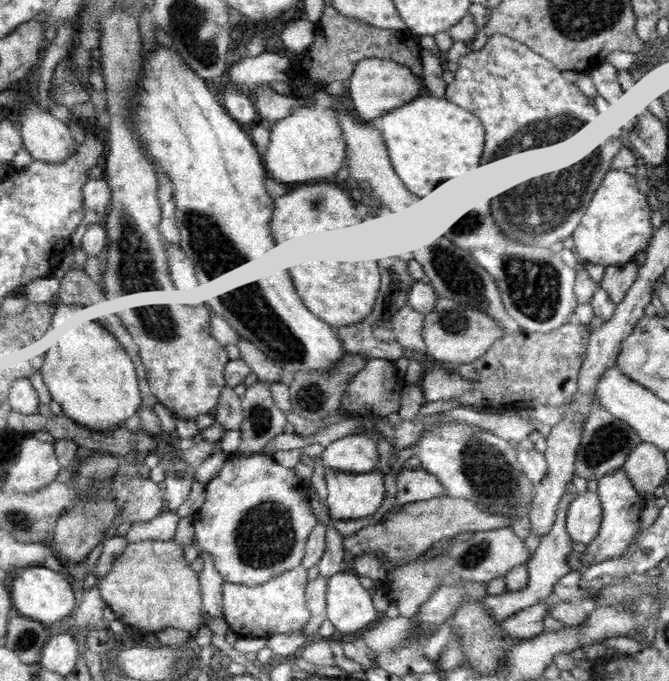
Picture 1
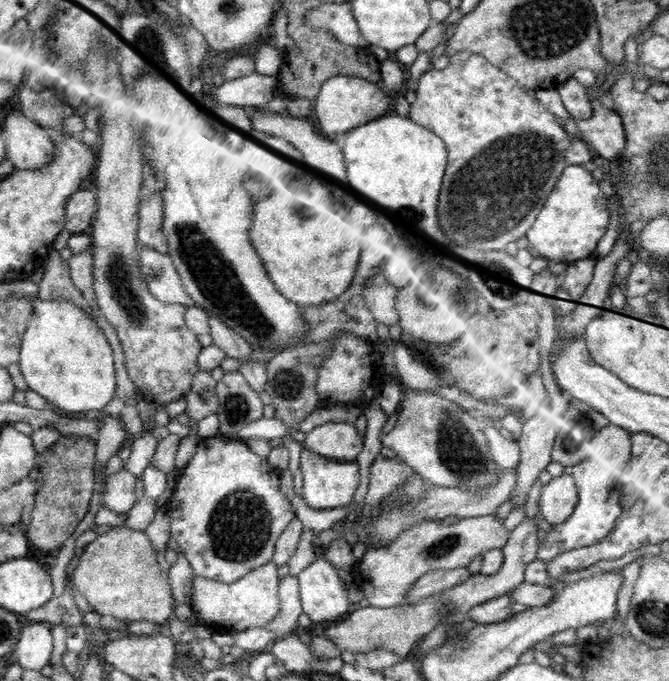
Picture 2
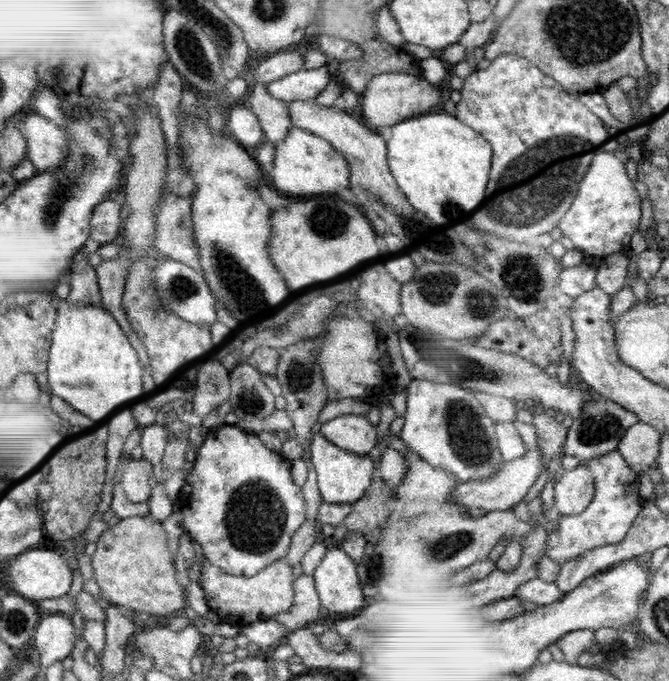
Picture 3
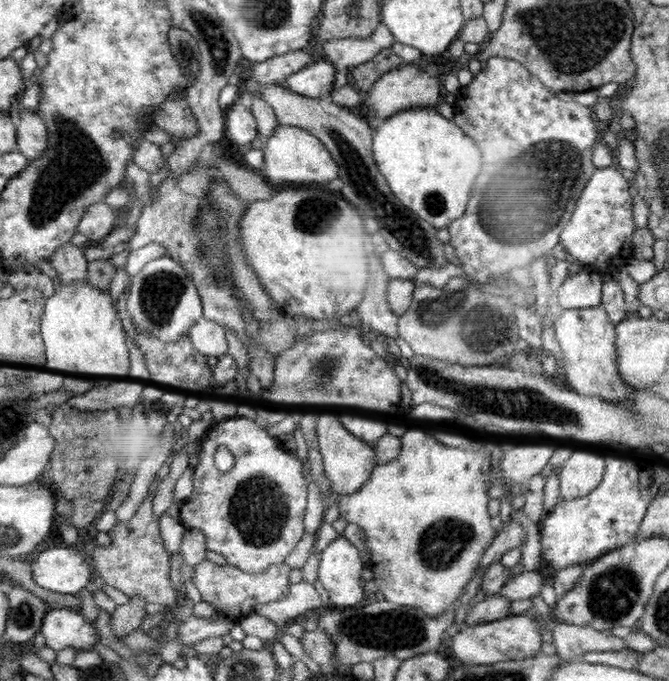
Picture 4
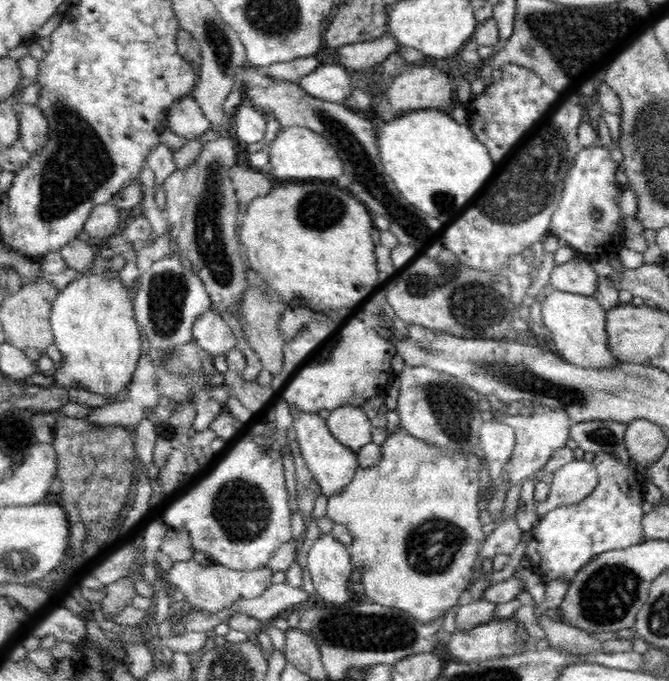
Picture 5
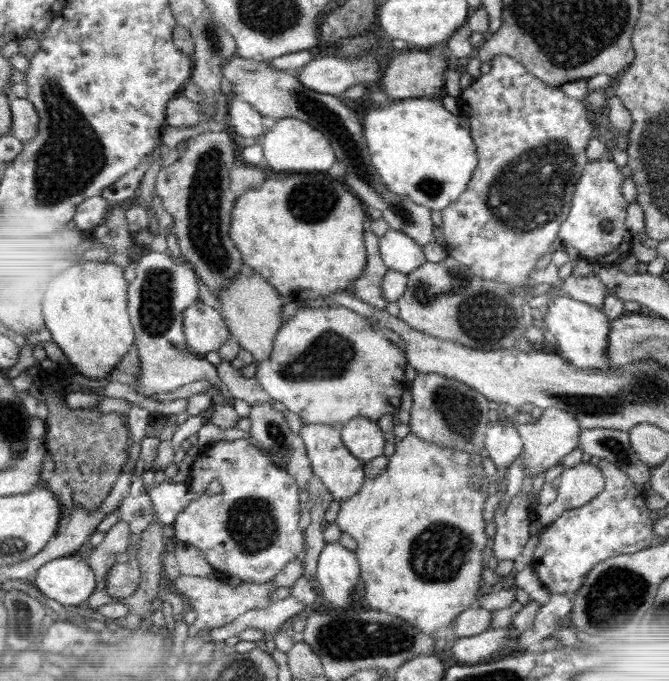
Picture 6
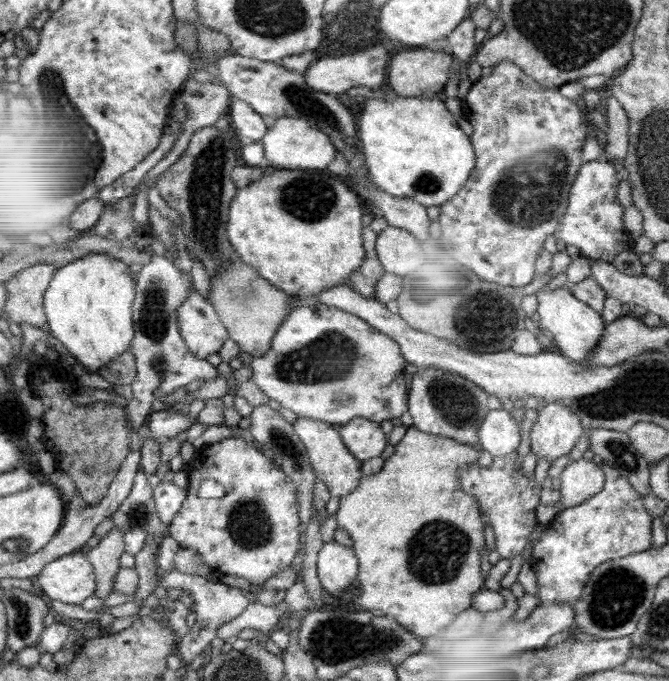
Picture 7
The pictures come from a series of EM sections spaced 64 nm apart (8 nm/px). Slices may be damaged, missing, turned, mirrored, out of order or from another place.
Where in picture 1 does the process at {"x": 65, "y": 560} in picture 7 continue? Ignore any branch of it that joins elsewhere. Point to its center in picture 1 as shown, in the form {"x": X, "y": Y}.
{"x": 39, "y": 594}

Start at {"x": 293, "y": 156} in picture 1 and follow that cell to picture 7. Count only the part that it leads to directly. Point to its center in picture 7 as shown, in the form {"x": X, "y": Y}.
{"x": 292, "y": 144}

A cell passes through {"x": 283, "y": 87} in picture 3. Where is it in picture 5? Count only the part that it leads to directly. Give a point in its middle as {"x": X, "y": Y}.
{"x": 334, "y": 84}

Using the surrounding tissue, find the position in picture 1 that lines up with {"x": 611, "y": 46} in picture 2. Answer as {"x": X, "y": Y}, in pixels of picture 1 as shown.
{"x": 645, "y": 30}

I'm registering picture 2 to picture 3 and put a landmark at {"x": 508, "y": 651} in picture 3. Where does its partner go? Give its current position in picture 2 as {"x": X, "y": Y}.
{"x": 489, "y": 654}

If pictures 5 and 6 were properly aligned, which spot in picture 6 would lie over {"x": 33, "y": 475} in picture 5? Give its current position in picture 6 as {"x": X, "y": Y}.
{"x": 26, "y": 467}

